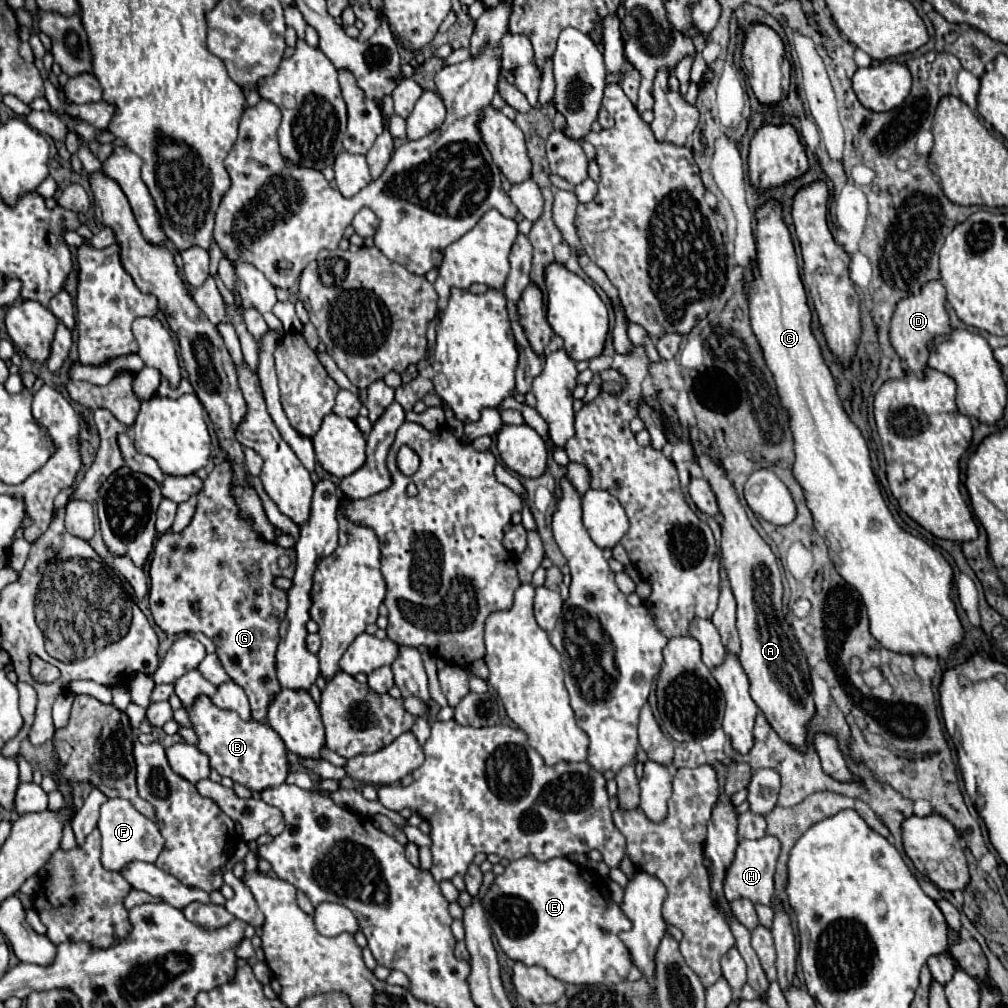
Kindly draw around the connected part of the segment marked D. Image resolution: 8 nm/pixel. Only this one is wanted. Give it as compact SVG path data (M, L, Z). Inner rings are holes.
M928 280L916 296L902 298L892 314L890 320L890 342L898 356L908 364L912 372L918 372L922 376L926 368L926 356L928 356L928 342L932 342L934 336L950 332L950 320L946 312L946 290L940 280Z

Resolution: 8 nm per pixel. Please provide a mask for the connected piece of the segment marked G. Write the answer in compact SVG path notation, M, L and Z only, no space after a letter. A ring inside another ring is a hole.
M230 462L216 464L214 470L204 480L204 488L198 494L198 508L192 522L178 534L162 534L152 552L150 560L150 612L154 622L166 634L206 634L214 644L218 658L226 674L246 690L250 700L254 720L266 722L268 706L274 696L282 690L276 678L276 646L278 646L278 628L282 616L286 616L286 592L274 586L274 578L284 576L292 578L296 568L294 548L282 548L276 542L266 542L252 528L252 520L240 516L236 498L232 496L232 466Z

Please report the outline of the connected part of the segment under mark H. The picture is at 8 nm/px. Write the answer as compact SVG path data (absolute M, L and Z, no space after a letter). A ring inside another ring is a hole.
M762 836L758 840L740 840L732 864L724 876L724 896L728 902L736 898L748 898L754 904L772 904L774 896L774 870L780 854L780 842L774 836Z

